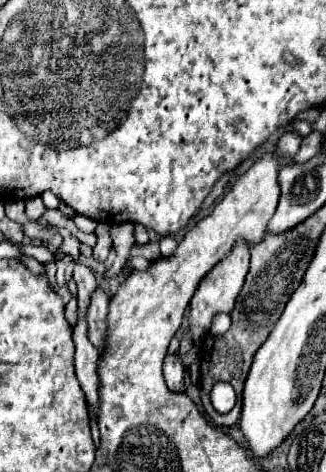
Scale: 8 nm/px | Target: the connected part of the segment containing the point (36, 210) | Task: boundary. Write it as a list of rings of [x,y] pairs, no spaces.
[[[41,196],[27,200],[27,202],[25,202],[25,206],[27,206],[27,214],[29,214],[29,218],[37,218],[37,220],[39,220],[39,218],[43,216],[43,212],[47,210],[47,208],[45,208],[45,204],[43,204]]]

